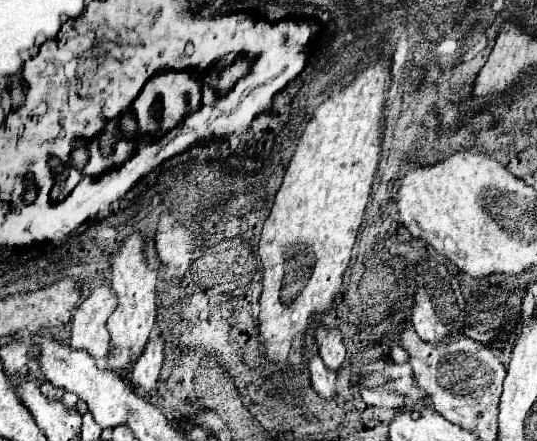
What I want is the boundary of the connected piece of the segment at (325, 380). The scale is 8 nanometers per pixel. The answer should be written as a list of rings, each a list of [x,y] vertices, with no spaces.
[[[315,354],[309,360],[309,372],[311,372],[311,384],[313,390],[323,398],[323,400],[333,400],[335,398],[335,372],[327,372],[323,360]]]

